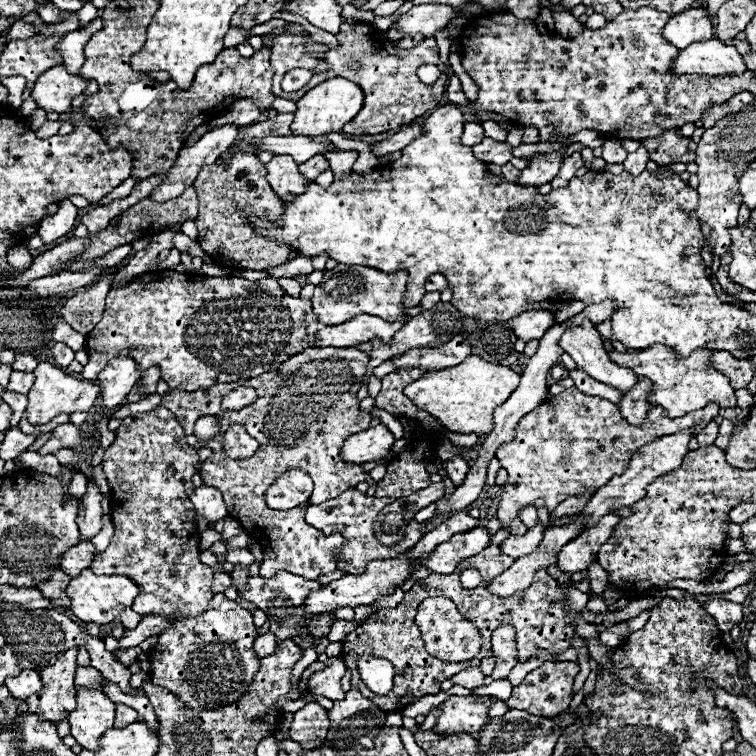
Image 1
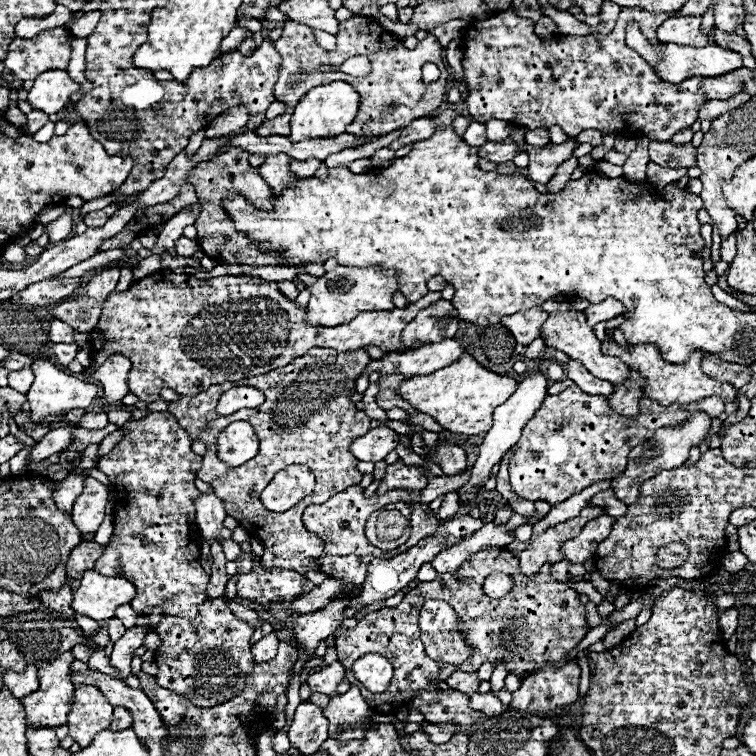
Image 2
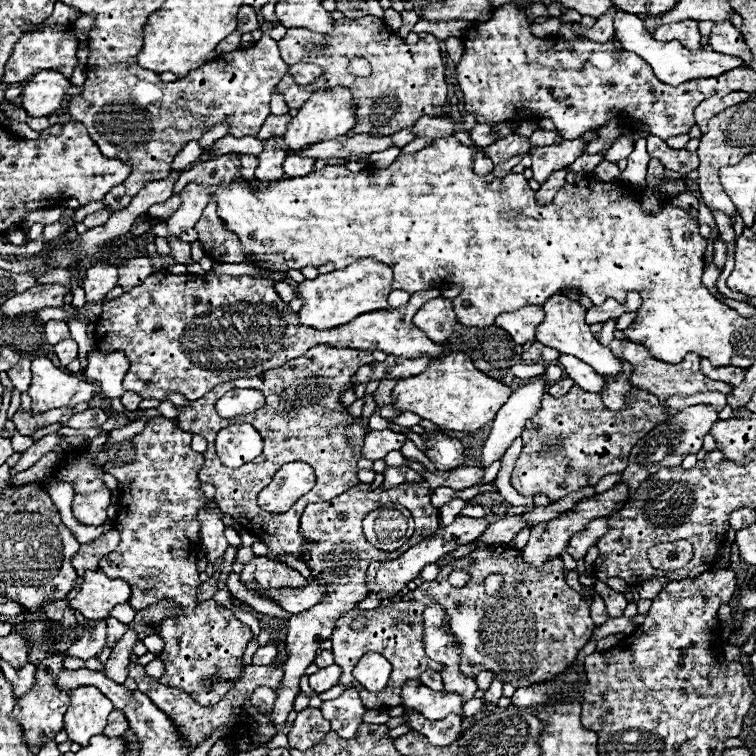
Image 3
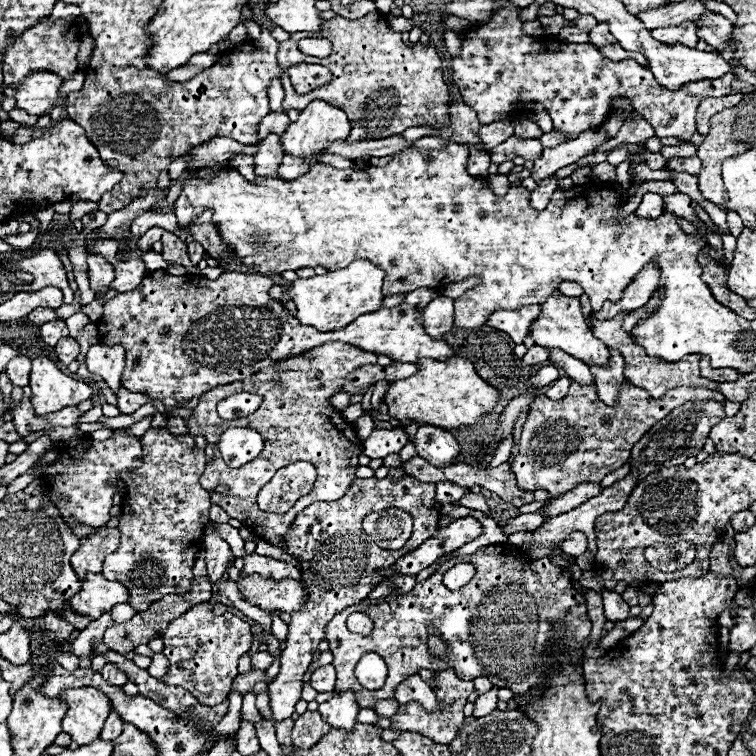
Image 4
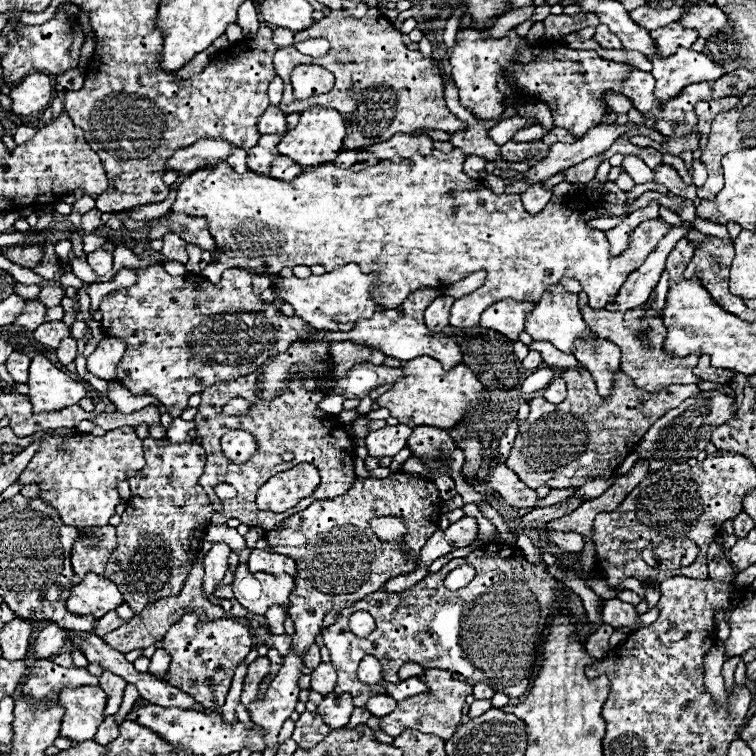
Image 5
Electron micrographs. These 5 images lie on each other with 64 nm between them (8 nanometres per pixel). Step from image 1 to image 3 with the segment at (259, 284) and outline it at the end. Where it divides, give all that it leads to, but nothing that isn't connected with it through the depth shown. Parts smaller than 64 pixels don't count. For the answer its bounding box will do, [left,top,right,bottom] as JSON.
[94,270,440,400]

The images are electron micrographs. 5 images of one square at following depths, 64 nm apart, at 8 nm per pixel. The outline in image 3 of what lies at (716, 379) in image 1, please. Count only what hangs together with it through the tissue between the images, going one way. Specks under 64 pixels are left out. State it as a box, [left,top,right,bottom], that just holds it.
[598,320,732,402]

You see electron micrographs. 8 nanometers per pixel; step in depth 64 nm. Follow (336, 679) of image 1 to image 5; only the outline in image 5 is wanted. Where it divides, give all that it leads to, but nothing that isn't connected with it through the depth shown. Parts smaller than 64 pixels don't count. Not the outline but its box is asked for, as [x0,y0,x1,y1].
[312,664,336,694]

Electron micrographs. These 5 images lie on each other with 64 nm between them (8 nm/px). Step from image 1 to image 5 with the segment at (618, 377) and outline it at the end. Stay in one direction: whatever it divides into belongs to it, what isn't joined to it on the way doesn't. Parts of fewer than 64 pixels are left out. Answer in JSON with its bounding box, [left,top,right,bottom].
[526,286,594,354]

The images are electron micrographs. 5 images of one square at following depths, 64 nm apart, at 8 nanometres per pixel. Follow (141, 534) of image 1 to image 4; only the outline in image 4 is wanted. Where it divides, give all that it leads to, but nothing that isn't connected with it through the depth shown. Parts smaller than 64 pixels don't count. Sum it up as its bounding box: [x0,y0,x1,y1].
[102,428,210,612]

